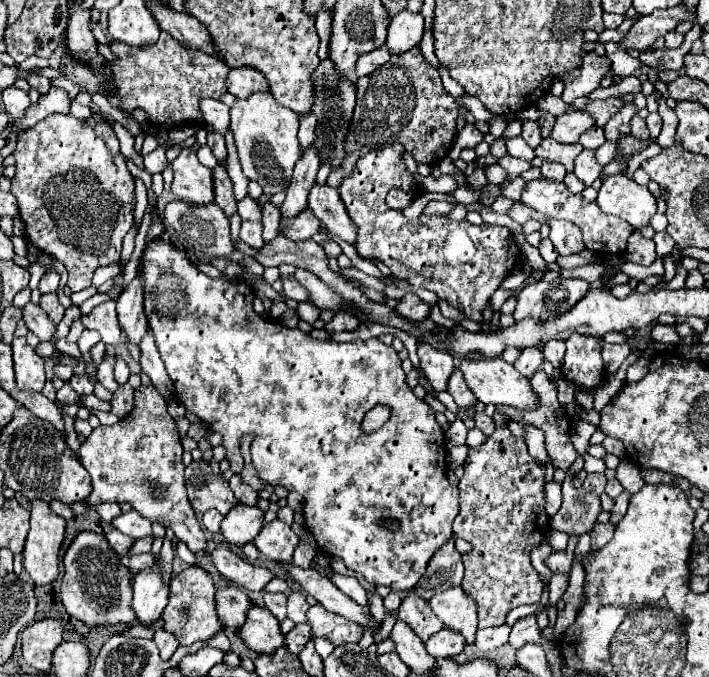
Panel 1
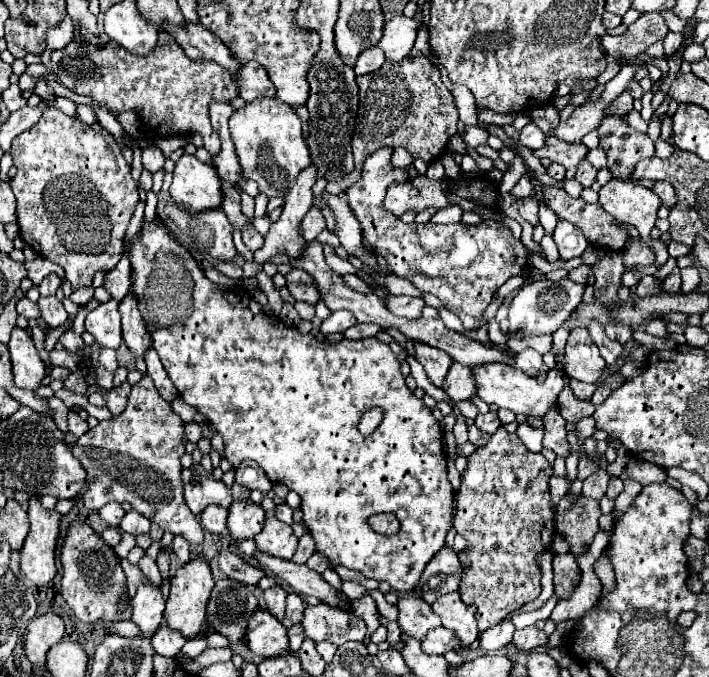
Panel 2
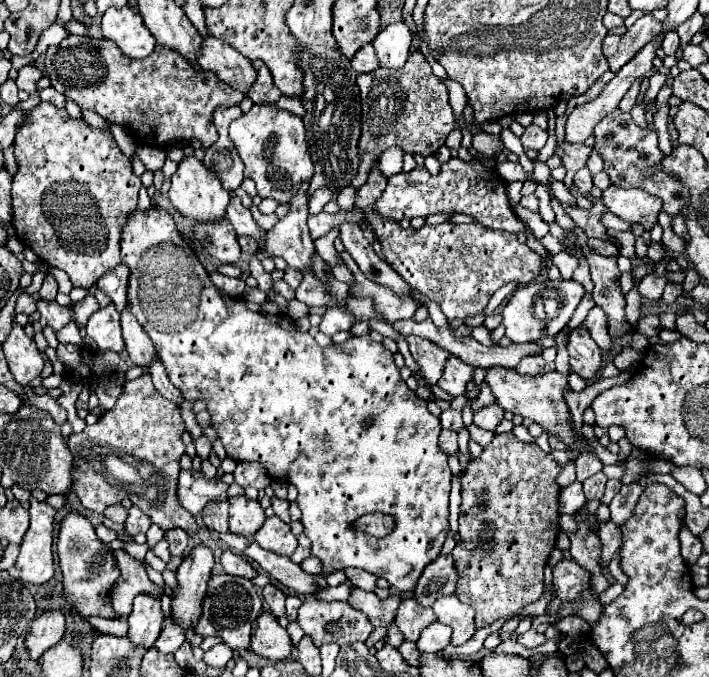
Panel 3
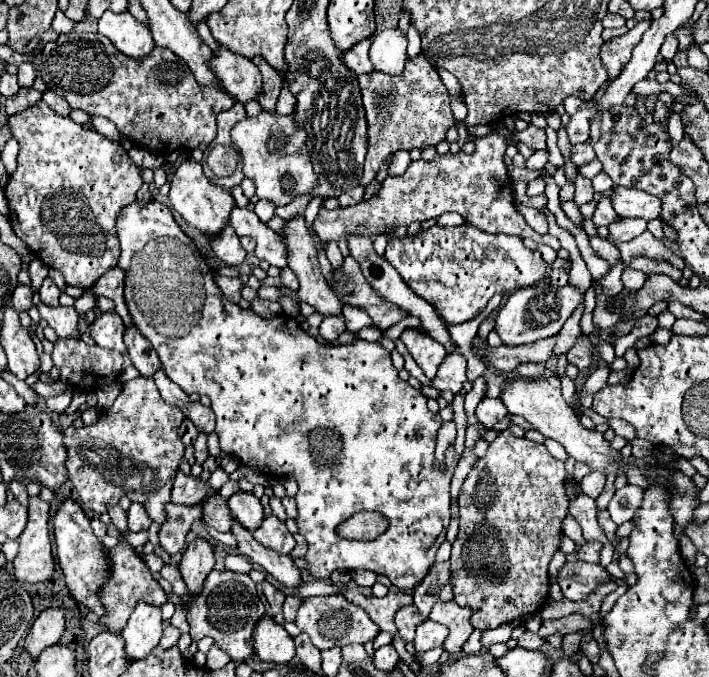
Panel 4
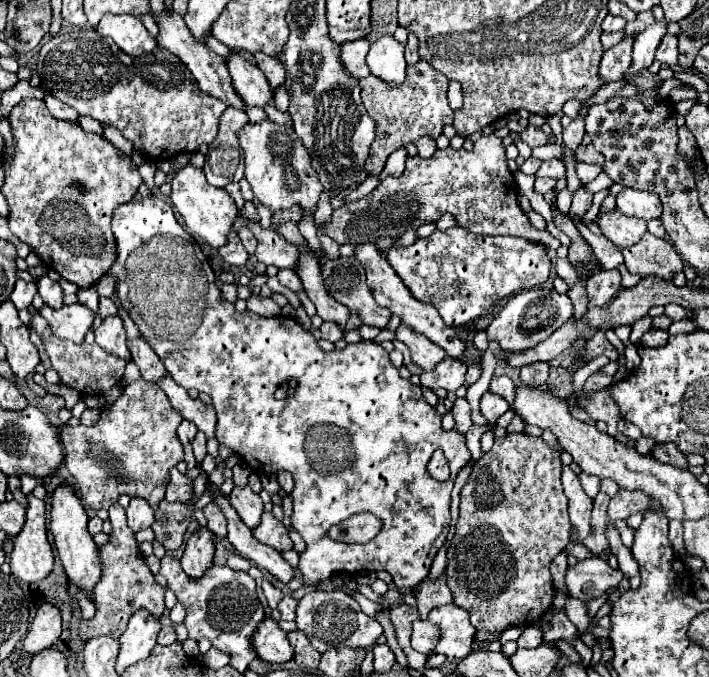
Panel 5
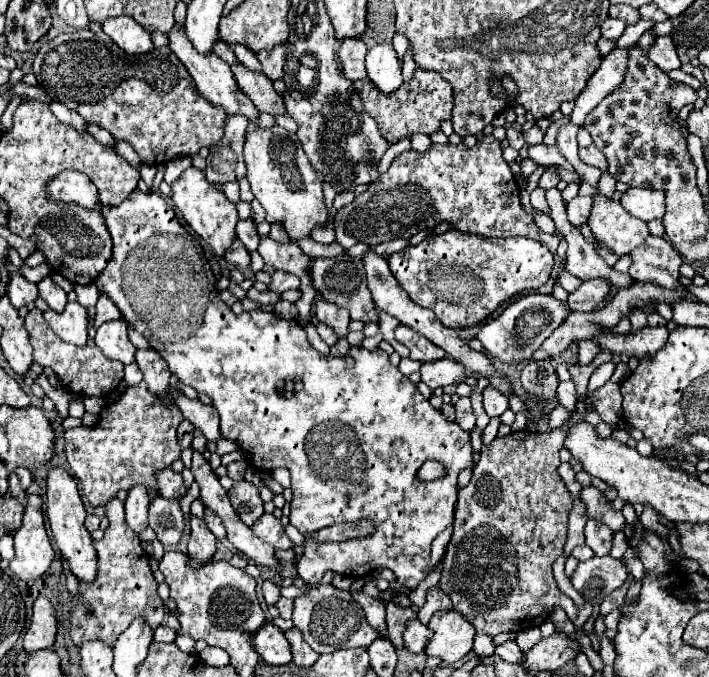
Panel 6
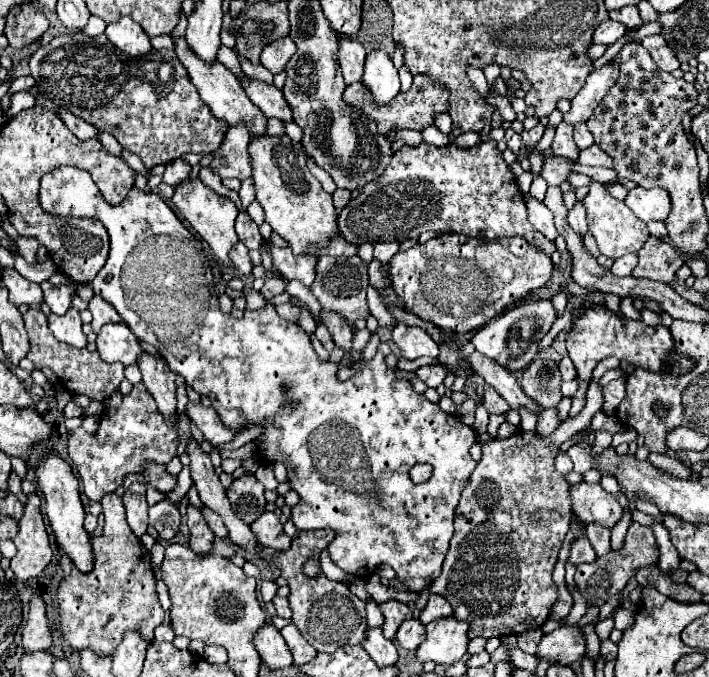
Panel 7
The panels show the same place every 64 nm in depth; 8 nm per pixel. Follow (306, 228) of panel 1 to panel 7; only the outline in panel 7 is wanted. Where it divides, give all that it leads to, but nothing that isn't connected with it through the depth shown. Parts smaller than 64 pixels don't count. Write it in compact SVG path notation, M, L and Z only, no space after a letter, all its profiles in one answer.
M494 140L478 142L472 148L462 148L456 144L446 144L446 146L422 144L418 148L404 146L392 156L384 174L368 182L362 188L362 192L352 202L348 202L338 214L338 234L348 244L362 244L362 242L376 244L376 242L392 242L392 240L404 242L408 238L418 238L422 232L428 230L460 232L466 236L480 236L486 240L496 240L504 236L522 236L542 252L548 254L556 252L556 244L552 240L546 240L546 236L528 222L524 196L516 184L514 174L504 162L502 152L496 148Z

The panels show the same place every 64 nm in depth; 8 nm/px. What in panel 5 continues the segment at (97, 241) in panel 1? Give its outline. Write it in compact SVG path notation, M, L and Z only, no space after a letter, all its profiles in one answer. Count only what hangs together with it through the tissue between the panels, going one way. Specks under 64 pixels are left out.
M24 100L22 104L18 104L18 106L10 112L8 120L10 120L10 126L12 126L14 140L16 140L16 154L14 154L12 162L4 166L4 170L6 170L6 182L4 182L4 186L2 186L2 194L6 196L6 200L8 200L8 204L10 204L10 216L8 216L8 220L10 220L10 230L12 230L22 242L26 242L26 244L42 258L42 262L44 262L46 268L56 270L58 274L62 274L64 280L76 284L78 288L90 288L92 284L96 284L96 282L110 270L110 266L112 266L114 260L116 260L116 238L114 238L110 225L112 212L114 212L114 208L118 208L120 204L130 202L132 196L136 194L138 186L142 184L142 176L140 176L140 172L138 172L138 166L130 160L130 156L122 154L118 148L114 148L114 146L112 146L106 138L102 138L100 134L84 132L76 122L56 120L56 118L48 112L44 100Z

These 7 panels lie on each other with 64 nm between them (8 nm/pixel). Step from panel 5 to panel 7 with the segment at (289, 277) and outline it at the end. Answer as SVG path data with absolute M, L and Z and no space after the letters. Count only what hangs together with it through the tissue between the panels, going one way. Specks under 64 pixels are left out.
M272 276L266 280L262 294L266 296L266 300L272 300L276 294L282 294L286 290L286 280L282 276Z

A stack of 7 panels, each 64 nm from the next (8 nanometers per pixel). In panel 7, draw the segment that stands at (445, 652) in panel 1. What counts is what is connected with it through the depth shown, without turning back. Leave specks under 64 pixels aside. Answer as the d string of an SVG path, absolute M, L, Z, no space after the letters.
M412 618L412 620L404 620L404 624L400 626L398 634L396 634L396 640L402 648L410 650L410 652L416 652L416 648L424 642L426 638L426 628L420 620Z

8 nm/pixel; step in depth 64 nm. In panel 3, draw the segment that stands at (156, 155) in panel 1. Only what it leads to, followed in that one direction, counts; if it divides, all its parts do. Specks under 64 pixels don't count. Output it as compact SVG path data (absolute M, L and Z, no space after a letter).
M142 144L142 146L138 146L136 156L144 162L146 170L150 170L150 172L160 170L162 164L164 164L164 160L166 160L164 150L158 148L158 146L154 146L154 144Z

